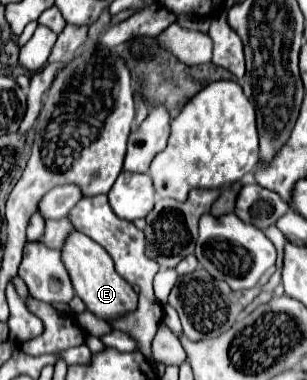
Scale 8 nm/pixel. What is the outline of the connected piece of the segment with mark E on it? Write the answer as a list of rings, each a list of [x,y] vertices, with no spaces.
[[[80,232],[70,234],[70,238],[66,240],[66,244],[62,248],[62,262],[72,278],[72,286],[76,290],[76,294],[84,300],[86,308],[92,314],[96,314],[98,318],[112,322],[114,318],[120,318],[122,314],[130,314],[130,310],[134,310],[134,306],[138,306],[138,294],[124,278],[120,278],[116,274],[110,254],[100,244],[90,240],[88,236],[84,236]]]

